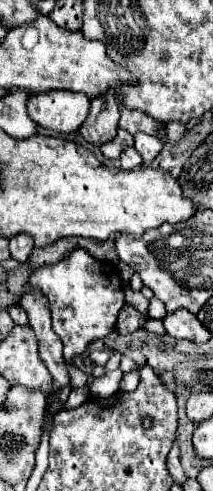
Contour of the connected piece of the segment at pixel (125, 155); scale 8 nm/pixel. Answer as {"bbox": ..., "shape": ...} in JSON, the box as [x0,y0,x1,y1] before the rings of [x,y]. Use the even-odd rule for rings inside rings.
{"bbox":[120,147,142,169],"shape":[[[126,147],[122,151],[120,163],[122,163],[122,169],[134,169],[134,167],[138,167],[142,163],[142,157],[138,155],[138,151],[134,147]]]}

